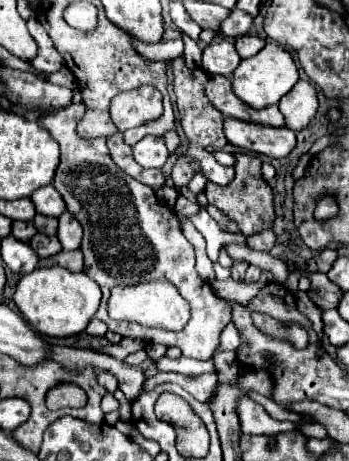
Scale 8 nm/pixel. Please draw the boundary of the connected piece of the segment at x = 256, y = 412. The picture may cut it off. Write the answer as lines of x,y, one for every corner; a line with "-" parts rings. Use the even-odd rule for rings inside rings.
242,399
238,405
238,417
242,425
242,433
250,435
268,435
274,437
284,431
293,431
292,421
276,421
272,419
262,405
258,405
252,399

